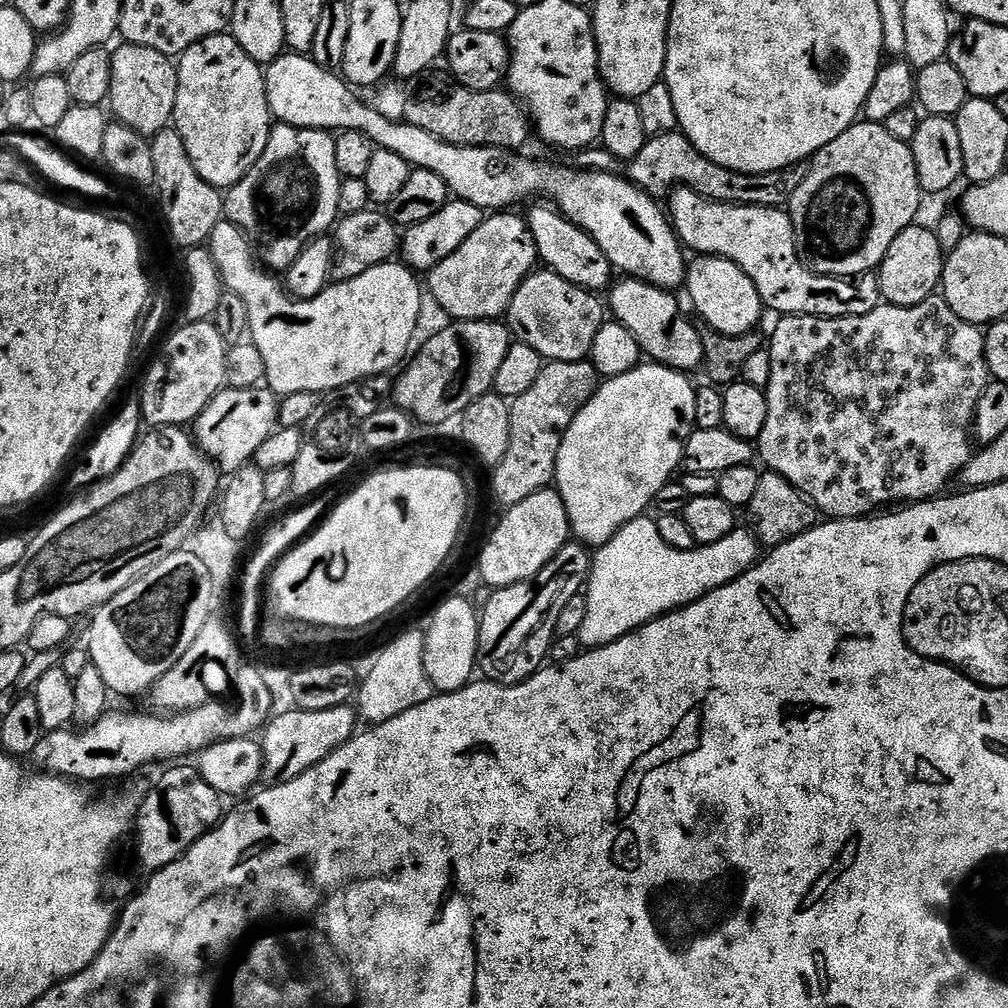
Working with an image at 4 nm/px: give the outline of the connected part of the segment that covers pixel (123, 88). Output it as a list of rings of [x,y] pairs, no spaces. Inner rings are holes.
[[[124,44],[112,52],[112,91],[110,101],[121,123],[128,124],[141,134],[155,134],[173,119],[178,94],[177,65],[160,48],[152,44]]]

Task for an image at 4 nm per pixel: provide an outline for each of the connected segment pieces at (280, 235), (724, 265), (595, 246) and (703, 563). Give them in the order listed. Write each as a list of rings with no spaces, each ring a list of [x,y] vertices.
[[[280,122],[275,125],[269,131],[268,141],[266,142],[266,150],[262,150],[260,156],[255,157],[249,163],[248,173],[242,177],[239,182],[231,185],[226,192],[226,212],[229,217],[233,219],[245,222],[244,220],[261,220],[262,223],[268,224],[268,228],[273,232],[276,237],[269,242],[264,248],[264,256],[262,252],[262,258],[266,261],[277,264],[280,270],[286,270],[292,263],[294,263],[298,257],[300,257],[301,250],[304,249],[304,245],[312,239],[313,236],[319,236],[327,233],[329,229],[337,223],[338,217],[341,215],[342,209],[340,207],[340,185],[342,183],[342,173],[338,166],[338,158],[336,157],[336,138],[331,131],[325,130],[320,126],[297,126],[291,122]]]
[[[700,254],[696,261],[691,261],[686,272],[686,289],[692,295],[696,308],[724,334],[739,334],[755,329],[760,315],[766,307],[760,290],[751,274],[736,263],[732,258],[724,254]]]
[[[544,203],[546,204],[538,205],[526,218],[532,238],[536,242],[539,259],[543,263],[545,260],[548,263],[545,265],[576,281],[577,284],[583,284],[593,290],[601,290],[600,288],[604,287],[607,289],[613,283],[612,264],[608,261],[611,260],[609,253],[605,252],[591,233],[574,223],[569,216],[565,216],[559,207]]]
[[[648,514],[635,516],[616,531],[614,538],[610,538],[595,549],[592,571],[586,581],[588,616],[582,622],[578,633],[585,645],[599,646],[616,640],[625,633],[640,628],[648,620],[655,620],[665,612],[691,603],[697,597],[704,596],[722,584],[728,584],[734,577],[740,576],[746,569],[752,567],[762,552],[762,545],[756,532],[752,530],[747,532],[743,526],[696,547],[676,547],[662,536],[659,523],[650,517]]]

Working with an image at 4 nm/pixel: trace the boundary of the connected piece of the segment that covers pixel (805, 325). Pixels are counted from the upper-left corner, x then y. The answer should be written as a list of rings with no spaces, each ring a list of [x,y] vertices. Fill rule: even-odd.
[[[928,294],[917,300],[920,300],[917,304],[880,302],[867,310],[853,311],[856,312],[853,316],[815,316],[812,312],[792,312],[782,317],[772,332],[772,369],[766,381],[769,412],[758,435],[760,452],[768,463],[765,465],[803,489],[814,501],[815,507],[820,510],[825,508],[828,514],[860,514],[875,509],[872,508],[875,504],[888,504],[891,500],[919,502],[935,497],[941,490],[947,489],[944,487],[951,482],[955,472],[963,473],[967,469],[974,455],[976,407],[990,383],[984,332],[953,308],[943,295]]]

